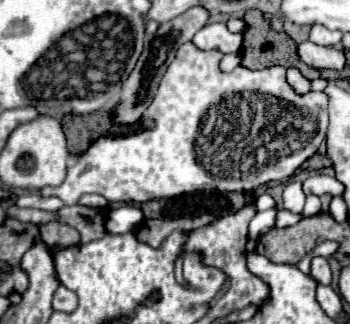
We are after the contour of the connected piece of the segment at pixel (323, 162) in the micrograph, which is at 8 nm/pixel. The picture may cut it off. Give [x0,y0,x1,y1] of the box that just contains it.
[301,153,331,169]

